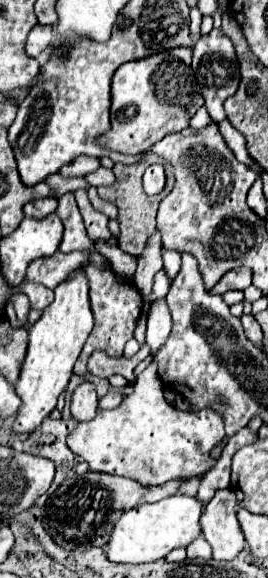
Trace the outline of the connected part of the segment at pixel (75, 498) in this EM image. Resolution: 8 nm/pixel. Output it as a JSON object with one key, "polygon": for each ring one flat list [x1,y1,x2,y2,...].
{"polygon":[[87,472,83,476,71,476,49,496,45,504,43,526,63,550,91,550,93,546,105,546,111,538,115,522,123,512,145,502,157,502,171,494,177,494,183,482,185,480,177,478,165,482,163,486,143,486,133,478,105,472]]}

